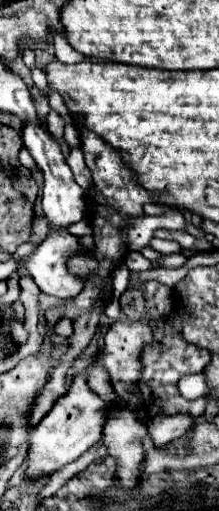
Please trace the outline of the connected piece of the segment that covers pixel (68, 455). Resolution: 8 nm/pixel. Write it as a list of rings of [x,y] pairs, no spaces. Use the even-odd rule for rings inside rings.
[[[87,369],[71,379],[69,391],[59,397],[59,401],[53,405],[53,409],[41,419],[41,423],[31,431],[29,435],[29,463],[27,463],[27,475],[31,479],[37,479],[41,475],[49,475],[63,465],[75,461],[79,455],[83,455],[93,443],[101,439],[103,427],[105,427],[105,415],[109,413],[109,403],[101,401],[97,393],[89,389]]]

